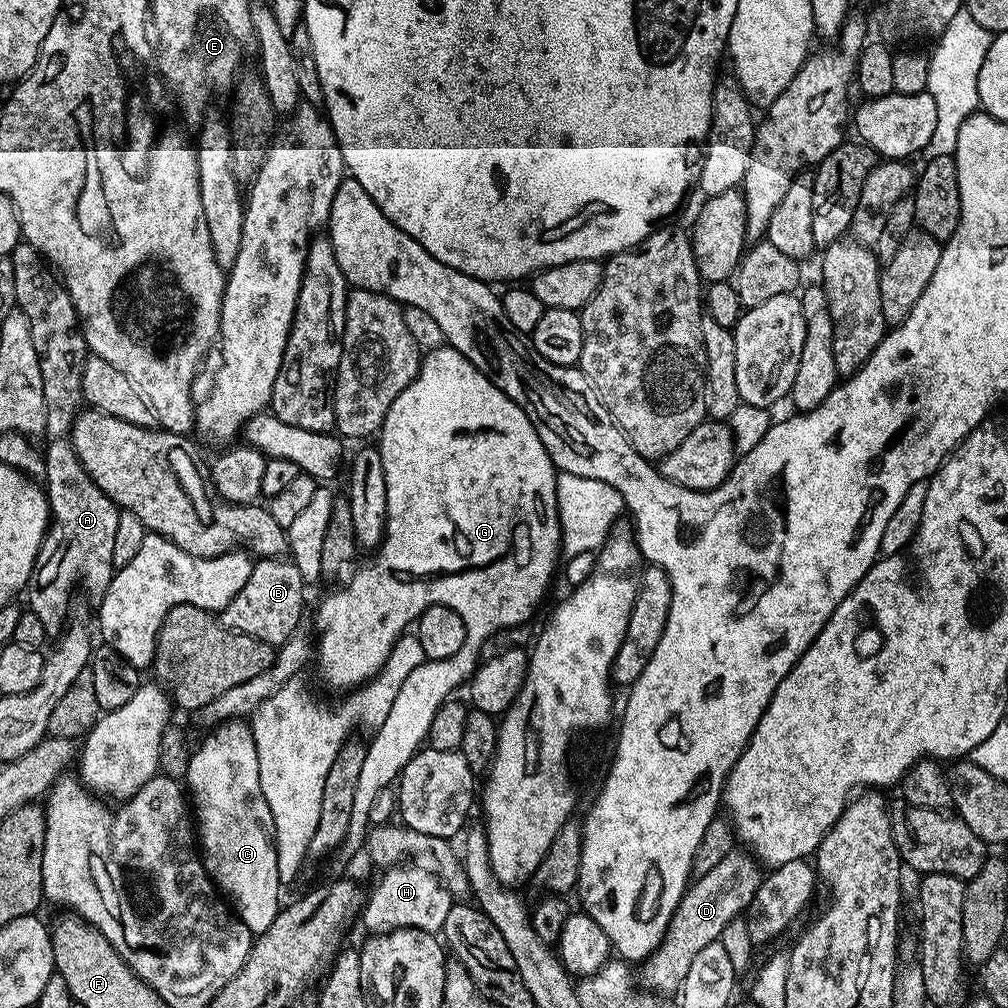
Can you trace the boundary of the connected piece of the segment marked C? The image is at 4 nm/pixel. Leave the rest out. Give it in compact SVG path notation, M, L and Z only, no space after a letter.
M240 718L217 723L207 734L209 736L201 742L200 748L198 744L193 751L186 777L186 788L190 793L191 807L194 809L194 820L198 825L198 848L202 853L208 877L226 897L236 917L253 934L259 934L270 930L270 922L274 922L274 918L280 913L282 873L278 870L274 818L270 814L270 806L266 806L266 798L262 794L262 782L258 778L258 750L254 746L251 727Z

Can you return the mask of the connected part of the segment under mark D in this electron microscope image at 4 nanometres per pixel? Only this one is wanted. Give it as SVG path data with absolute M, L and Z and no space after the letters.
M734 850L726 854L726 858L718 862L718 866L713 866L707 874L695 877L678 902L664 941L643 961L643 987L657 994L679 993L695 956L704 947L717 943L722 930L731 920L747 913L761 883L761 865L755 856L744 850Z

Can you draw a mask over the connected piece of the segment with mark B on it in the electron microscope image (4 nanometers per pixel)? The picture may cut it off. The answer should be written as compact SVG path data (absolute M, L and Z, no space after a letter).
M260 558L253 563L246 586L234 594L230 606L218 614L222 627L230 628L262 642L279 646L295 634L299 615L306 607L306 585L298 566L288 558Z

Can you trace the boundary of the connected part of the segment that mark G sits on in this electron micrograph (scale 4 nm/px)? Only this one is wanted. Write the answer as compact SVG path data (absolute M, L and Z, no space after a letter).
M445 346L443 348L430 348L423 353L420 369L416 375L416 380L394 398L394 403L390 410L386 410L386 418L382 422L378 433L378 447L382 454L382 470L386 470L386 510L388 511L388 524L384 528L384 540L379 548L375 549L373 558L369 564L361 563L348 577L346 583L337 592L332 592L320 605L315 605L315 635L318 639L314 644L314 660L320 663L320 676L332 688L352 688L364 686L371 681L372 677L380 674L381 668L392 653L392 648L396 645L396 639L405 635L420 619L430 606L450 606L462 618L466 626L466 642L458 654L454 654L450 660L438 660L426 662L422 667L416 668L410 678L398 690L398 695L394 698L394 703L390 706L390 712L386 716L382 726L375 729L374 738L367 743L362 760L361 773L358 774L357 787L354 789L354 805L350 810L349 829L346 830L346 838L337 848L334 858L342 863L348 863L360 850L365 847L367 835L370 831L369 814L371 803L374 802L375 795L381 789L391 787L398 779L402 769L410 758L416 755L428 737L430 723L434 720L434 714L442 706L442 702L449 699L455 690L469 683L473 672L478 667L481 659L480 647L487 645L492 637L506 628L518 628L527 625L527 620L536 612L536 607L544 600L544 591L548 588L548 583L552 580L552 575L556 572L556 559L561 559L560 550L560 523L558 522L558 510L556 509L556 477L558 469L553 464L542 438L534 430L530 418L522 409L504 393L499 386L494 383L474 362L470 362L456 348Z

